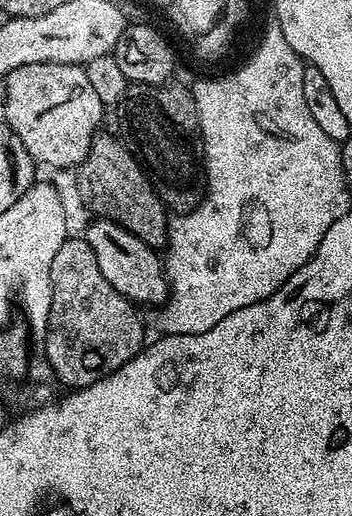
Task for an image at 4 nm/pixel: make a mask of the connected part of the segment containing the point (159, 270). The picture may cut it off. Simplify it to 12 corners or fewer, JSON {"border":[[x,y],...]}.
{"border":[[95,218],[85,238],[105,282],[136,305],[162,305],[160,253]]}

